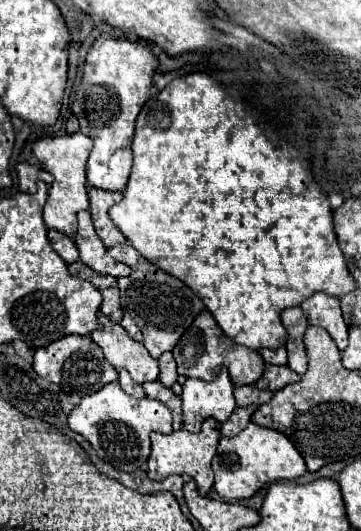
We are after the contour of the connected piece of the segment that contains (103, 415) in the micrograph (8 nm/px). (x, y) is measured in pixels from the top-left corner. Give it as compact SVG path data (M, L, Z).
M112 382L96 394L82 398L82 402L68 416L68 428L82 434L106 464L122 472L136 472L146 468L146 460L150 456L150 432L172 432L172 414L162 402L152 398L136 400L128 396L118 382Z

